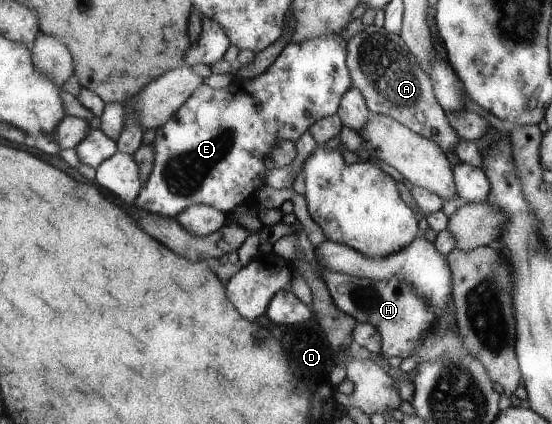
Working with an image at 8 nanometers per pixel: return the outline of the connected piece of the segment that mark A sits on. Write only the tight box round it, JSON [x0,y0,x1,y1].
[346,24,460,153]

